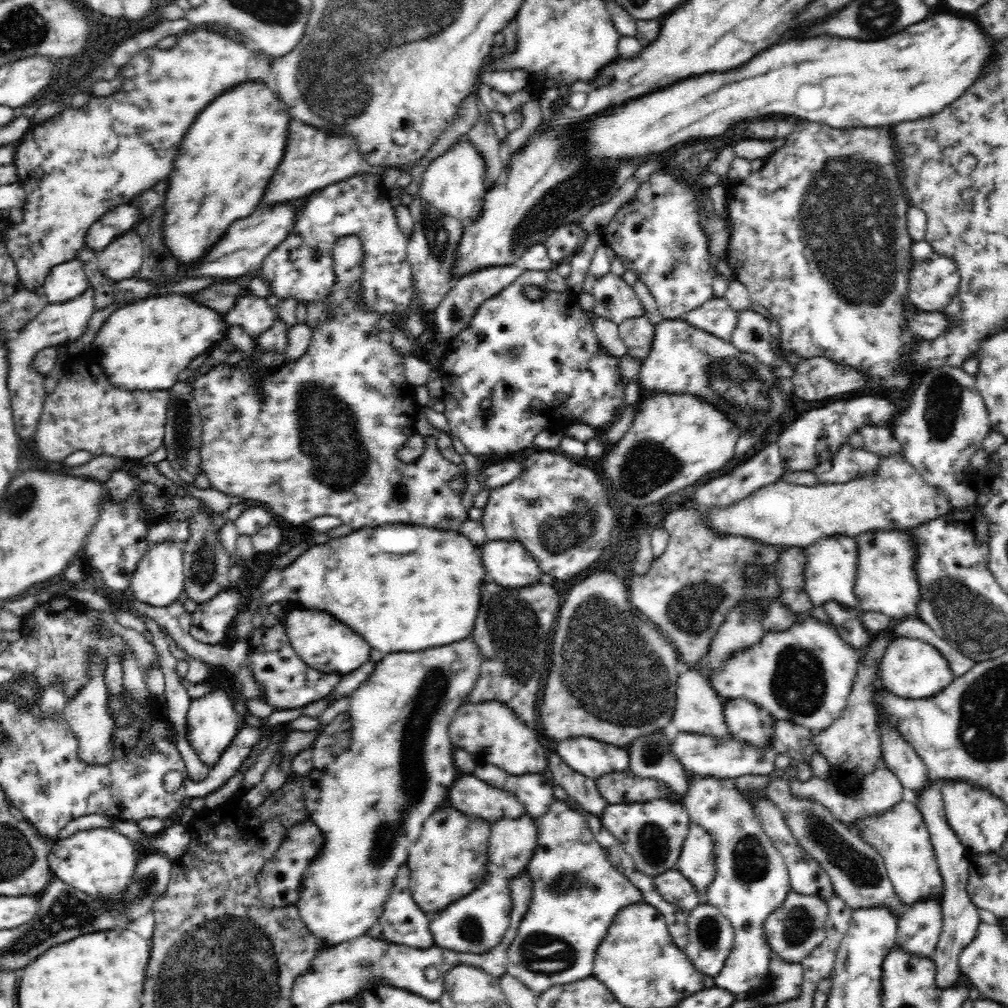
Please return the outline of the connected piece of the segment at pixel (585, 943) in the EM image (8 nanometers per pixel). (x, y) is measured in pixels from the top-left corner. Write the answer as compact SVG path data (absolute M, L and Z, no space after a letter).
M554 800L548 814L534 818L534 821L538 827L538 848L526 870L532 881L532 896L526 916L520 920L516 937L507 950L506 973L538 995L558 984L570 984L590 976L594 952L606 937L614 916L624 906L640 903L641 894L606 858L584 813L572 811L566 802Z

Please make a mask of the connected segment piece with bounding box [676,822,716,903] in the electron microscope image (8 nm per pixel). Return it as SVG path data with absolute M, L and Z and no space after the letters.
M690 822L688 836L682 846L676 869L692 883L695 891L702 898L701 902L707 903L705 895L710 884L714 882L716 870L713 840L706 830L693 822Z

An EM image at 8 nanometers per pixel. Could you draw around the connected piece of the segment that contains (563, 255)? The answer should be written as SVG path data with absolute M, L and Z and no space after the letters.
M574 222L568 224L567 226L560 227L559 230L556 230L556 233L553 236L550 236L546 239L545 247L548 253L548 256L556 263L565 262L570 258L584 242L584 229L581 228L580 224Z

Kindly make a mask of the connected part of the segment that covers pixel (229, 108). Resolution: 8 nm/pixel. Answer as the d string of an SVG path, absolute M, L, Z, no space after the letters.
M257 82L246 83L216 98L198 114L181 140L178 154L173 160L174 170L167 178L168 188L162 204L161 243L168 254L177 260L178 271L198 266L198 262L202 262L202 258L206 258L208 252L224 239L234 222L254 212L262 203L266 188L285 153L291 116L268 86L258 85Z

